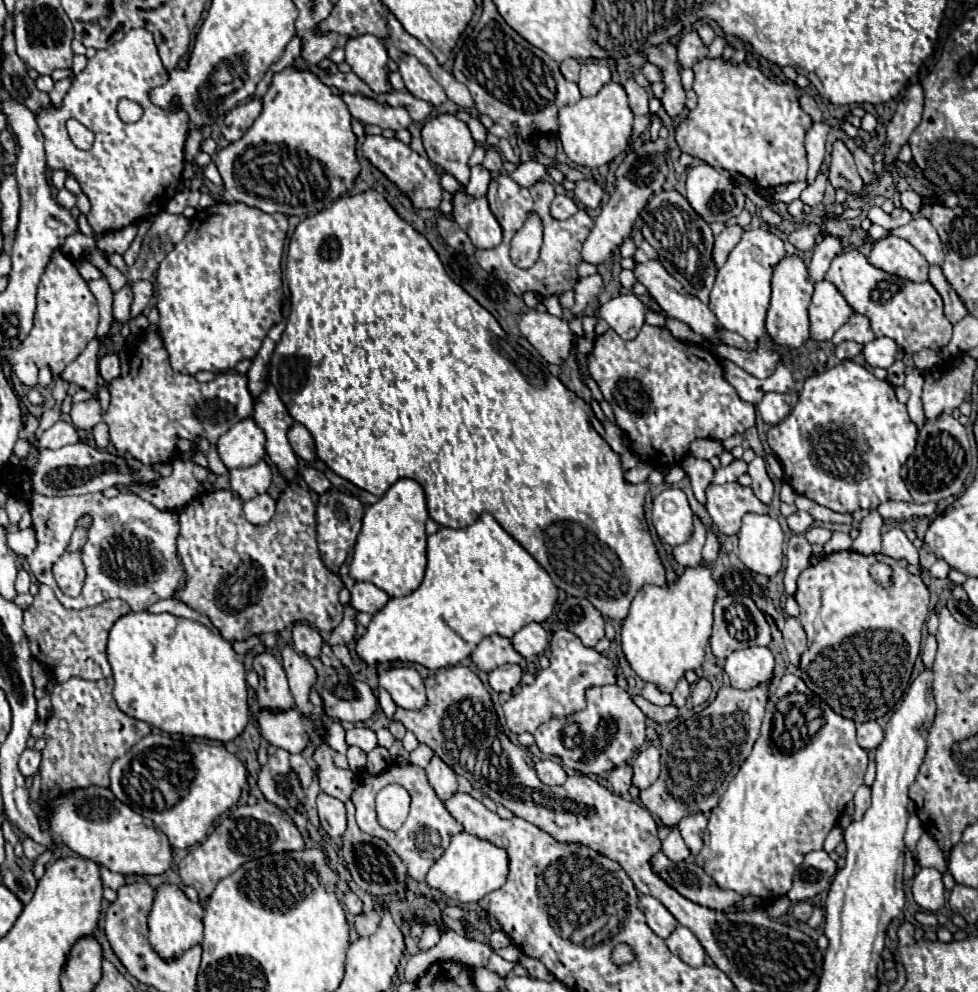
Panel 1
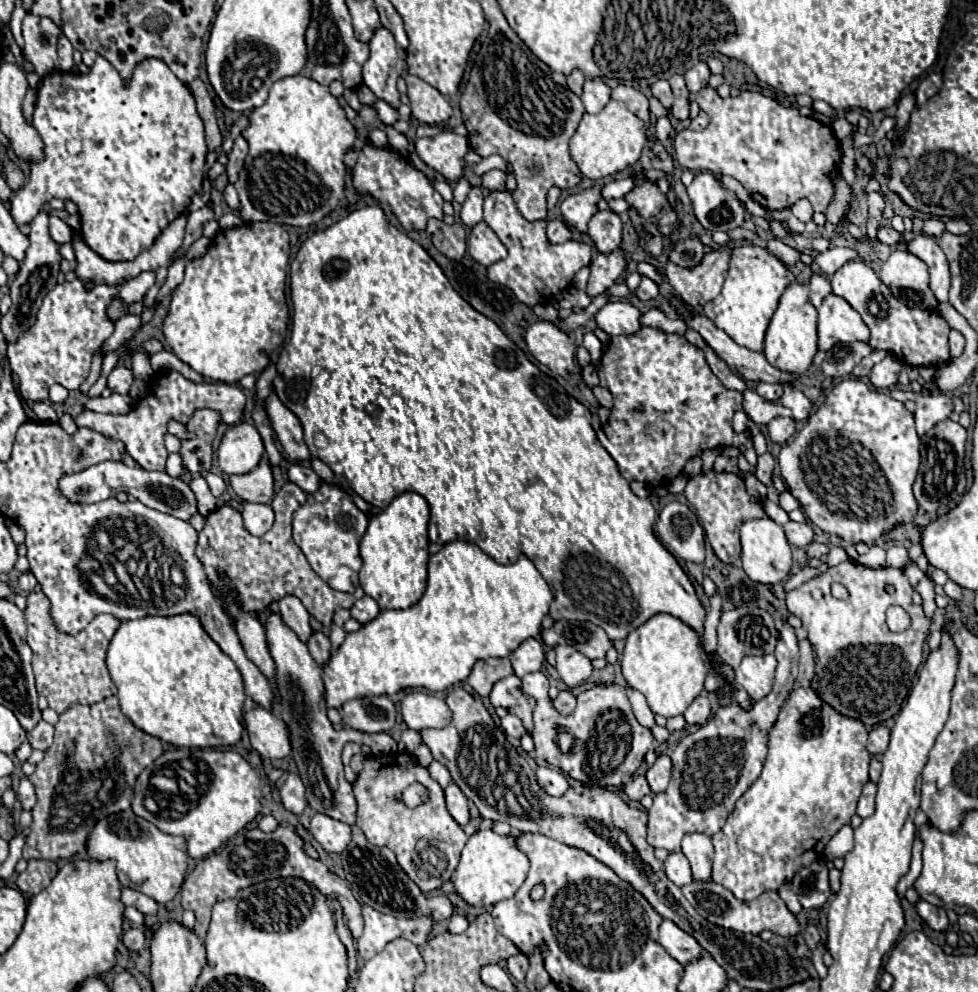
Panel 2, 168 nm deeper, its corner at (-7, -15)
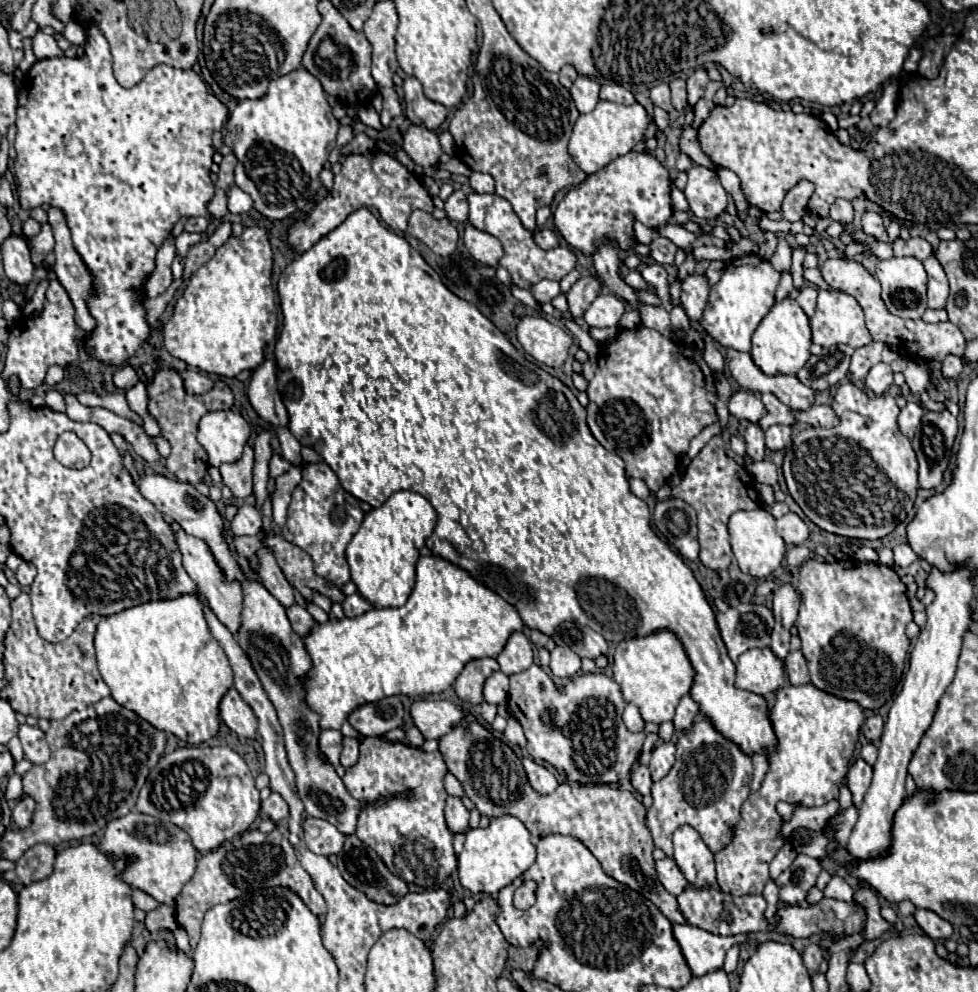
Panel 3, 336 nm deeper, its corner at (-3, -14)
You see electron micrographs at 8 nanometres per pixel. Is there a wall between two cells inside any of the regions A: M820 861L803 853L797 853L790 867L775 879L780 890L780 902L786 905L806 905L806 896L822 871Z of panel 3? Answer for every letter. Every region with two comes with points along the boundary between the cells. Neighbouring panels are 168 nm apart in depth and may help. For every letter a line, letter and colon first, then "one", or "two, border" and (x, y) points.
A: one

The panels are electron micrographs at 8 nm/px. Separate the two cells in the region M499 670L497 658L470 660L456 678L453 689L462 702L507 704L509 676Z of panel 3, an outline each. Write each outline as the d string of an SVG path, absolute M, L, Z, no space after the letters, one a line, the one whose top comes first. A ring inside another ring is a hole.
M497 658L470 660L456 678L453 689L462 702L480 705L485 701L484 682L498 670L500 670L500 666Z
M495 671L484 682L484 700L495 706L507 704L509 689L509 676L506 676L502 671Z

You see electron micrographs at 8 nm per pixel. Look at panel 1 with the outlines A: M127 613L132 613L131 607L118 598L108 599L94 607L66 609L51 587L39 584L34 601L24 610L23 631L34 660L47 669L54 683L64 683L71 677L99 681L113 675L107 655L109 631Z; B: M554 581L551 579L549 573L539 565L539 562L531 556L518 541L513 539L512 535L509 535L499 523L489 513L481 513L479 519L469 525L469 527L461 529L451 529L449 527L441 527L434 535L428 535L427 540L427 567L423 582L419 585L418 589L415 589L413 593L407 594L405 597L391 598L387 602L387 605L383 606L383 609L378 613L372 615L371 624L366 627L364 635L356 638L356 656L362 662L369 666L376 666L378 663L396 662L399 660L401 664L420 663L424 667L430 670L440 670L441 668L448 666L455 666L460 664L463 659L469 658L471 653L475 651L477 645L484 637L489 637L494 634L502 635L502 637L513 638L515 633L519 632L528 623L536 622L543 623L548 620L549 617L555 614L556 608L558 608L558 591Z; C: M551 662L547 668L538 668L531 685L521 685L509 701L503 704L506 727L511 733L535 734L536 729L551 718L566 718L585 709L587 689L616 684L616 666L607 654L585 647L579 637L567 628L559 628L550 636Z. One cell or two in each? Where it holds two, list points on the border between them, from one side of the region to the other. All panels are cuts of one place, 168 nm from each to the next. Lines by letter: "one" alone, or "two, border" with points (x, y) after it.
A: one
B: one
C: one

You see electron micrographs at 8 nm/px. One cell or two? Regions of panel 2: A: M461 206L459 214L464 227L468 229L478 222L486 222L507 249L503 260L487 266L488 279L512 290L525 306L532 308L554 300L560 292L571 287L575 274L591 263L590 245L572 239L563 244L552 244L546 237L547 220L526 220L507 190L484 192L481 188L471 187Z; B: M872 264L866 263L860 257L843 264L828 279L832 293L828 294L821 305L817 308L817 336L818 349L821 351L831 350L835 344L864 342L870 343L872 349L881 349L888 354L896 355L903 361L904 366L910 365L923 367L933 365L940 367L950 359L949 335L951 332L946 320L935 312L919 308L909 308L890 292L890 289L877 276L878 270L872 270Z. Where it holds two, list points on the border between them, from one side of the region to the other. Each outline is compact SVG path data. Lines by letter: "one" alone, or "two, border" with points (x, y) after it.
A: two, border (485, 192), (482, 203), (483, 221)
B: two, border (832, 293), (843, 297), (858, 312), (870, 332), (869, 342)

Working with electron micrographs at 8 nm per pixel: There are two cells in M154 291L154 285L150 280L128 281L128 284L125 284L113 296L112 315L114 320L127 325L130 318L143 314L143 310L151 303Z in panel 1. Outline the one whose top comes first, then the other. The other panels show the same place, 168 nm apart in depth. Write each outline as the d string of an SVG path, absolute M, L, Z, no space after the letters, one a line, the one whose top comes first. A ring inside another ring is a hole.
M140 280L140 282L128 281L133 292L134 301L131 304L131 318L138 317L143 314L143 310L150 305L152 296L154 295L154 285L150 280Z
M125 284L113 296L112 315L115 321L125 325L130 321L131 304L134 301L133 292L129 284Z

